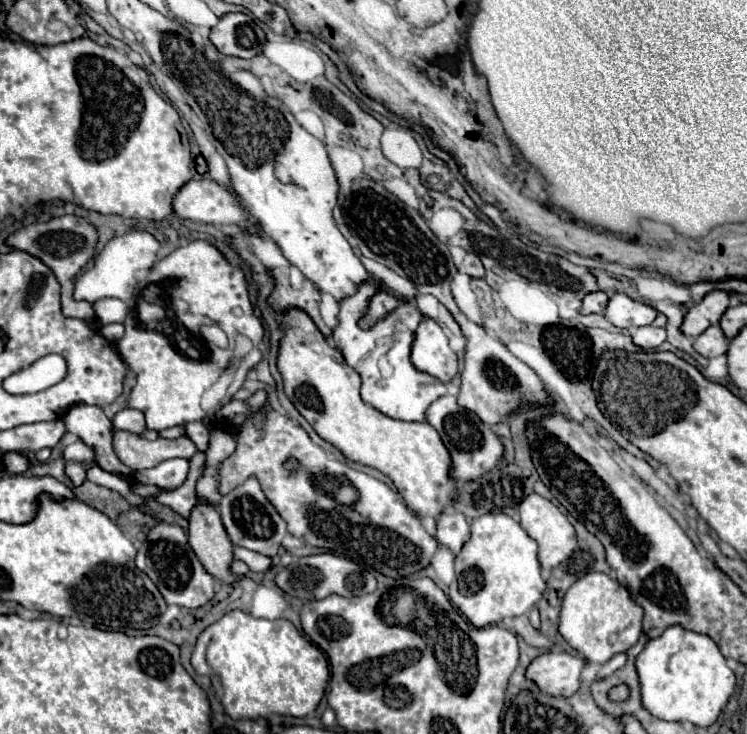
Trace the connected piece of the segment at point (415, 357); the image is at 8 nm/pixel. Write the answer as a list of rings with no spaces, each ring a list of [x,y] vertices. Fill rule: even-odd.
[[[423,318],[415,332],[411,360],[417,370],[435,376],[445,384],[457,374],[457,354],[451,350],[443,328],[429,318]]]

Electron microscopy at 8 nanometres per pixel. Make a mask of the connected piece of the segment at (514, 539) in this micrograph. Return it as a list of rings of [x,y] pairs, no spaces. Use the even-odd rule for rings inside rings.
[[[483,514],[471,524],[471,538],[455,558],[455,574],[457,580],[449,586],[451,602],[457,604],[457,608],[471,620],[475,628],[499,624],[507,616],[513,618],[525,614],[543,598],[545,592],[545,580],[541,576],[541,564],[537,560],[537,542],[529,538],[521,524],[507,514]]]

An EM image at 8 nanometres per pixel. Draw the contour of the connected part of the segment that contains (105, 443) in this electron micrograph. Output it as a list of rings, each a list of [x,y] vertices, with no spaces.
[[[75,404],[67,410],[63,416],[63,422],[69,432],[79,436],[87,446],[91,446],[97,454],[97,464],[111,474],[135,478],[135,472],[131,472],[125,464],[119,462],[119,458],[113,452],[113,424],[103,414],[99,406],[89,404]]]

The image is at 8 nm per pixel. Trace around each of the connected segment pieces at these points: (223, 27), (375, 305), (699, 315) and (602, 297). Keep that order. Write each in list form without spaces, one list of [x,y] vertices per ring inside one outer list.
[[[235,12],[225,14],[219,20],[219,24],[211,30],[211,42],[227,56],[253,58],[263,50],[265,34],[251,16]]]
[[[379,292],[379,294],[371,300],[371,304],[369,304],[369,314],[361,320],[361,326],[363,326],[363,328],[371,326],[371,324],[377,322],[379,318],[383,318],[383,316],[389,314],[391,310],[395,310],[399,304],[401,304],[399,298],[387,294],[387,292]]]
[[[713,290],[709,292],[701,304],[689,308],[689,312],[685,314],[685,320],[683,320],[683,332],[687,336],[699,336],[703,334],[709,326],[713,324],[719,324],[721,316],[725,314],[725,310],[729,308],[729,292],[723,292],[723,290]]]
[[[593,292],[593,294],[587,294],[585,300],[583,300],[581,312],[583,312],[583,314],[603,312],[603,310],[607,308],[607,300],[609,300],[609,294],[605,294],[605,292]]]

